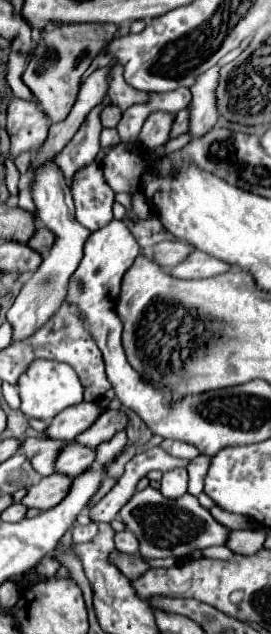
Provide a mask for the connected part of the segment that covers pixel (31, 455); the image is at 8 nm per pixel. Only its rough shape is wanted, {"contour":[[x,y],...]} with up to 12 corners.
{"contour":[[25,438],[21,452],[39,476],[55,472],[67,440]]}

